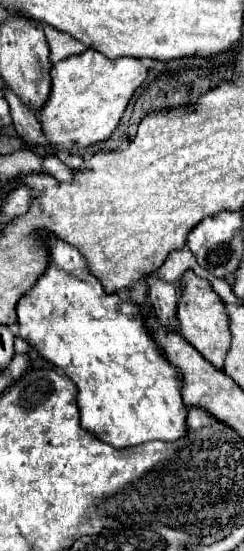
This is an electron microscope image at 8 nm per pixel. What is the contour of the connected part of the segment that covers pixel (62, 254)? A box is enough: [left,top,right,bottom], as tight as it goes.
[16,230,186,448]

